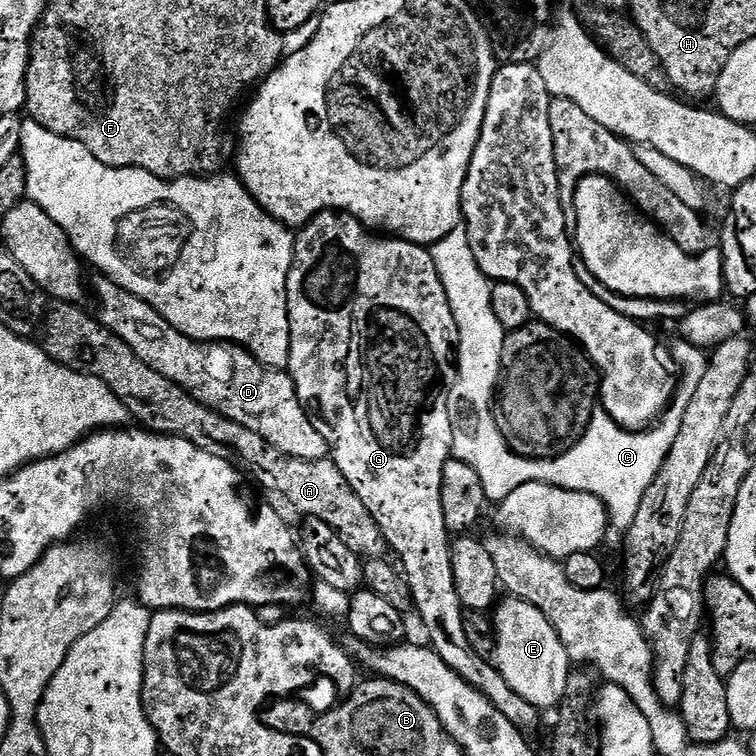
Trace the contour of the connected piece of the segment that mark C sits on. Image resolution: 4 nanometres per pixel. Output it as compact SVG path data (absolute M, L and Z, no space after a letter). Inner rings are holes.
M462 226L450 230L446 238L431 245L430 251L434 266L442 278L450 310L454 310L460 335L456 385L452 387L453 457L466 462L466 466L473 468L482 478L489 501L505 500L511 492L518 490L518 486L526 482L553 484L566 490L579 488L579 491L594 494L603 502L608 509L613 529L627 530L634 518L638 518L638 508L642 506L644 495L662 470L674 446L674 440L678 438L688 403L694 398L698 384L706 374L710 360L705 349L687 342L679 342L680 344L673 346L671 359L682 366L682 375L668 411L651 428L643 432L628 432L615 424L608 412L597 410L586 434L579 442L578 451L573 450L565 456L546 461L519 456L506 442L500 429L497 409L494 407L498 385L502 379L502 350L506 330L494 314L492 284L478 266L468 232Z

